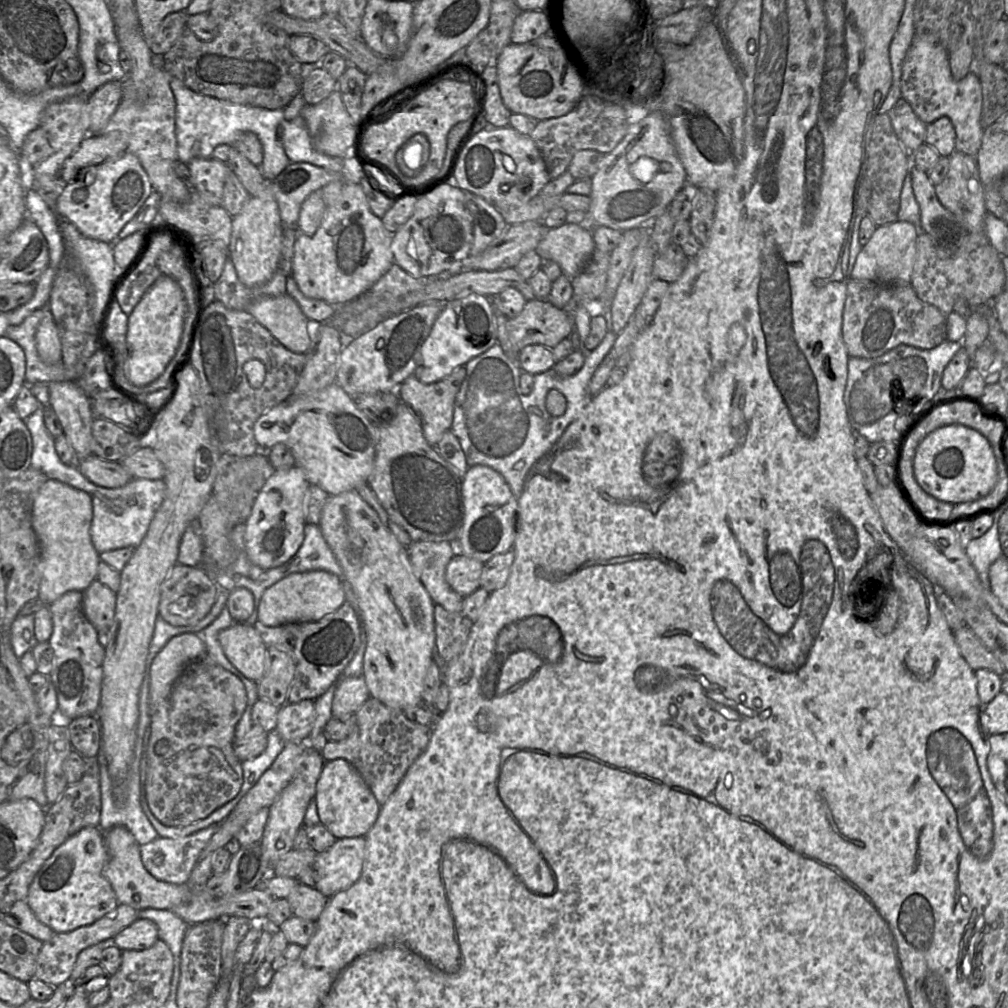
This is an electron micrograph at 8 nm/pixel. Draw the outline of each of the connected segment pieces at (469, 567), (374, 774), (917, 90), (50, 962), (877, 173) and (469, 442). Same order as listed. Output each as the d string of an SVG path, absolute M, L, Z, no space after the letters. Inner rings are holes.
M457 552L449 561L445 578L450 587L465 597L480 587L484 563Z
M370 697L358 709L356 716L356 730L341 741L326 742L321 753L325 761L345 759L350 762L361 774L377 802L382 806L397 789L410 766L426 750L433 727L412 722L404 711L390 708L374 697Z
M913 38L902 66L901 95L916 116L927 125L941 116L947 116L955 129L955 150L977 156L984 130L980 124L980 79L969 71L963 79L955 80L950 70L949 53L942 45Z
M119 903L112 913L103 916L90 925L81 926L70 932L55 933L48 941L42 943L37 957L34 978L52 987L68 985L79 953L97 943L111 943L122 929L139 918L139 911L127 904Z
M878 113L867 145L865 175L862 178L863 185L871 192L868 215L876 226L898 220L901 191L906 175L910 172L911 160L912 155L908 154L900 143L888 113Z
M608 330L602 342L586 353L583 367L574 375L563 377L553 368L534 375L533 390L528 395L521 392L522 370L518 360L509 358L498 343L468 361L465 379L455 398L450 429L460 442L468 466L485 465L496 470L518 500L532 465L552 448L595 396L589 390L590 380L617 335ZM551 389L566 397L566 410L562 415L554 416L546 408L546 396Z

